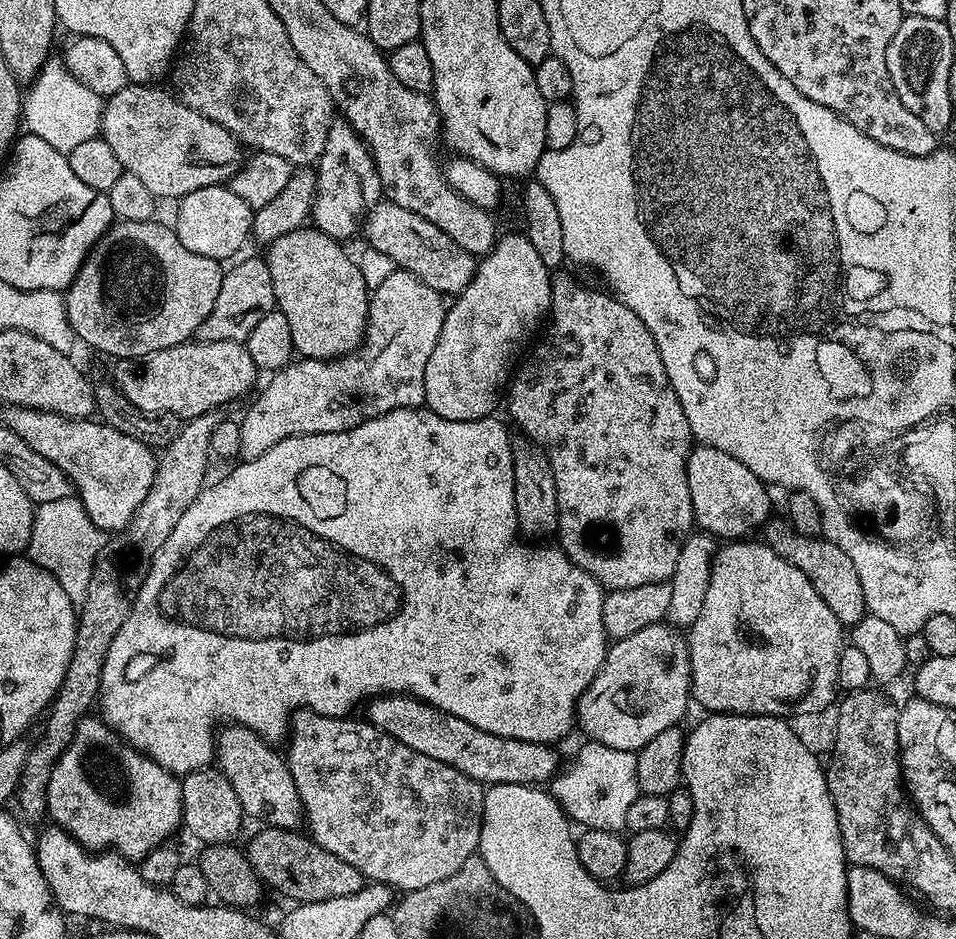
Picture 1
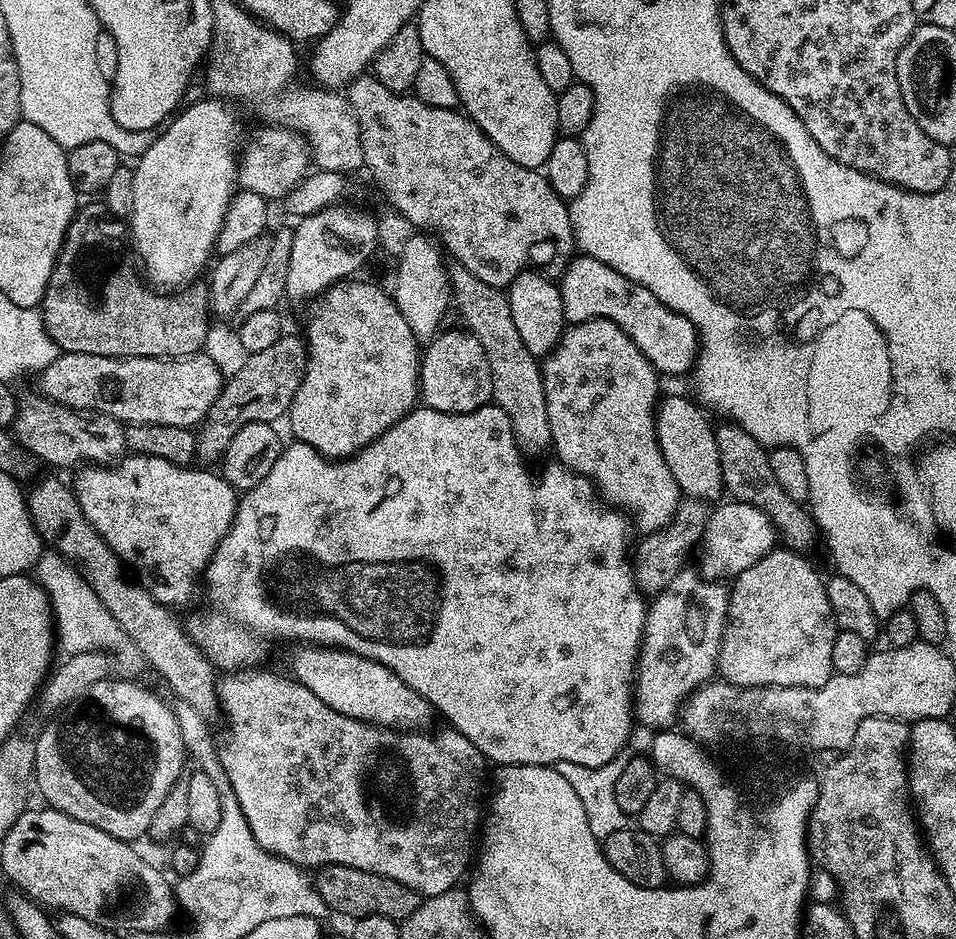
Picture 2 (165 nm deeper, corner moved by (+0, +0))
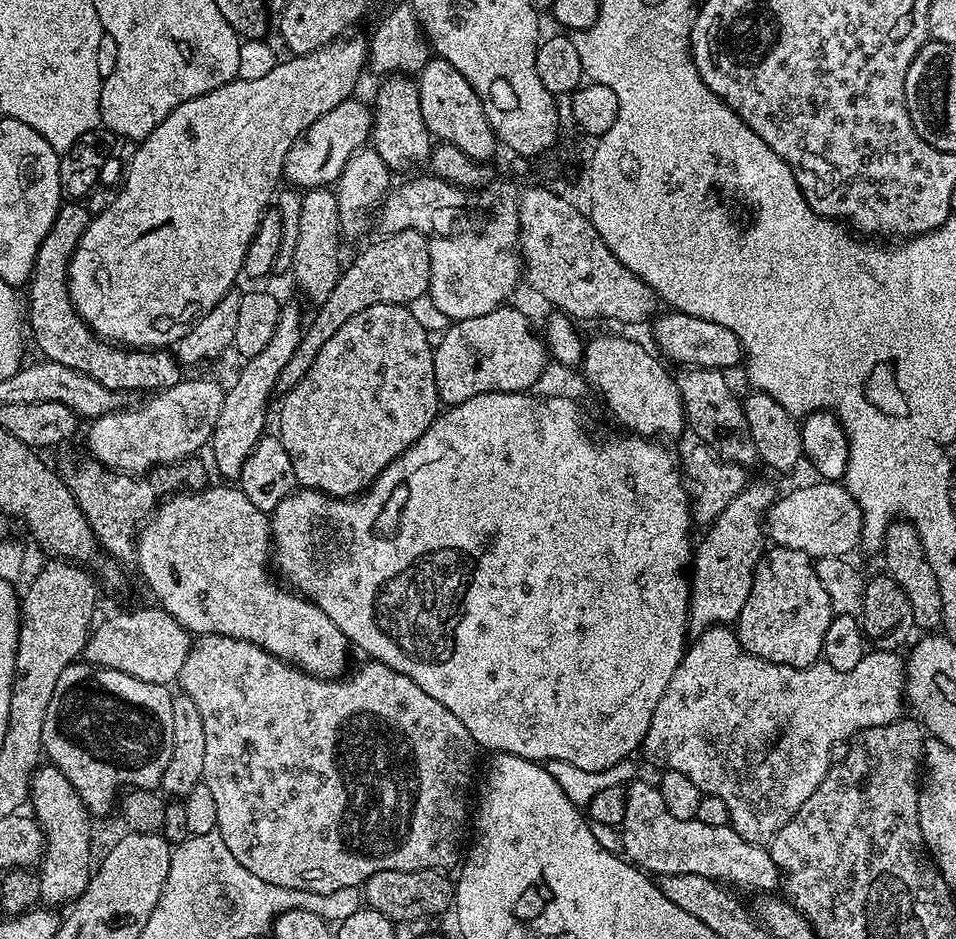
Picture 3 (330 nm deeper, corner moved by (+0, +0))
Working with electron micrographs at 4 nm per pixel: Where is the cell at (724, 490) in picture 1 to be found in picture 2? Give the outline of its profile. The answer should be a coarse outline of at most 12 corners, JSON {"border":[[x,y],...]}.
{"border":[[665,395],[656,437],[690,500],[726,489],[716,428],[695,399]]}

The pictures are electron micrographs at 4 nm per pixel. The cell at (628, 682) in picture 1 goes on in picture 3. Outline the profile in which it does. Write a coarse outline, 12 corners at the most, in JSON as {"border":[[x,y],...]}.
{"border":[[749,483],[690,565],[688,630],[732,626],[766,551],[772,484]]}

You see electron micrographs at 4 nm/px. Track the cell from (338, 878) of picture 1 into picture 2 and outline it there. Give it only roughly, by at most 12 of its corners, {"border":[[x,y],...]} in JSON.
{"border":[[327,864],[314,883],[326,906],[353,921],[394,921],[420,893],[354,866]]}

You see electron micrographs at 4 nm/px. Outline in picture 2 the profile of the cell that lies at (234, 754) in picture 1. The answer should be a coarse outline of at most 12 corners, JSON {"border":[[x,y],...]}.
{"border":[[27,489],[41,541],[79,569],[151,669],[204,720],[217,669],[129,575],[75,491]]}

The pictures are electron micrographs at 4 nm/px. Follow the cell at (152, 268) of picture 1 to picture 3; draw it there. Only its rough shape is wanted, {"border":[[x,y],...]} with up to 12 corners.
{"border":[[61,203],[26,285],[40,356],[115,392],[182,379],[168,350],[100,339],[76,313],[68,264],[90,219]]}

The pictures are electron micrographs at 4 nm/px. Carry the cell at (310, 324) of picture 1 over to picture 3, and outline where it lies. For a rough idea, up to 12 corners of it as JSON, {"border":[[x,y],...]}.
{"border":[[403,304],[354,314],[283,393],[301,489],[367,492],[442,411]]}

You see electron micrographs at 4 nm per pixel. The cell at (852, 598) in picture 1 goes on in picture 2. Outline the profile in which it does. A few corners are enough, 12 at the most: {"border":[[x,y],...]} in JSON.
{"border":[[735,422],[716,428],[727,495],[758,506],[779,543],[811,553],[811,511],[774,479],[769,449]]}

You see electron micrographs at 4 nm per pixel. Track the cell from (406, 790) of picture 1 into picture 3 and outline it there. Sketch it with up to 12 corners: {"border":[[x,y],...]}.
{"border":[[199,637],[216,831],[330,894],[448,870],[478,745],[418,682]]}

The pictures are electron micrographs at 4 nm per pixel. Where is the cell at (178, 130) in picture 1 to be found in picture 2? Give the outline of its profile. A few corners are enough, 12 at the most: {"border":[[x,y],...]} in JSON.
{"border":[[264,126],[238,157],[243,191],[280,202],[309,175],[307,140]]}

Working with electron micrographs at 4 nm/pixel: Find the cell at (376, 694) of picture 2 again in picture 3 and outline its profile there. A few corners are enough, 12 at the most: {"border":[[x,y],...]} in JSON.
{"border":[[240,487],[169,495],[135,561],[189,634],[319,680],[348,639],[270,571]]}

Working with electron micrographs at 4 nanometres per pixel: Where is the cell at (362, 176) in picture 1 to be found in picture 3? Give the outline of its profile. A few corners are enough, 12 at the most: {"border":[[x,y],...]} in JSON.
{"border":[[285,303],[270,342],[241,363],[212,428],[232,482],[265,435],[268,403],[302,335]]}

